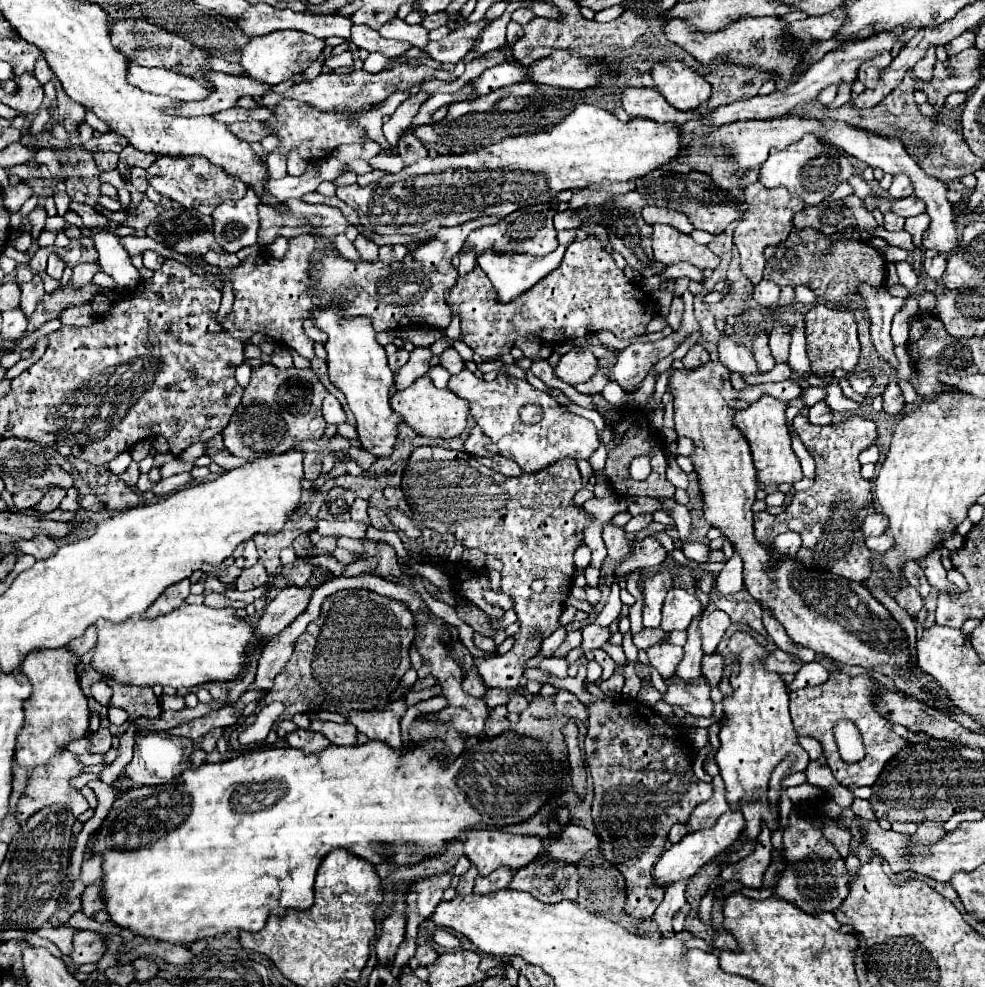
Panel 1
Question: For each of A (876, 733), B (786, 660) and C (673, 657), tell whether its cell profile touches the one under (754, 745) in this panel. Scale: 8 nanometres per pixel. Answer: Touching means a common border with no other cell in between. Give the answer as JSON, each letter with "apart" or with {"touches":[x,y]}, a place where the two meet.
{"A":{"touches":[790,715]},"B":{"touches":[766,667]},"C":"apart"}

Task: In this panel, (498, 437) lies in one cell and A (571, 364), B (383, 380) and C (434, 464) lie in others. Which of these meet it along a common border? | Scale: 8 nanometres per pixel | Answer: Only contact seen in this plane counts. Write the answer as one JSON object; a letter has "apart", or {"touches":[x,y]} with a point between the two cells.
{"A":"apart","B":"apart","C":{"touches":[550,464]}}

